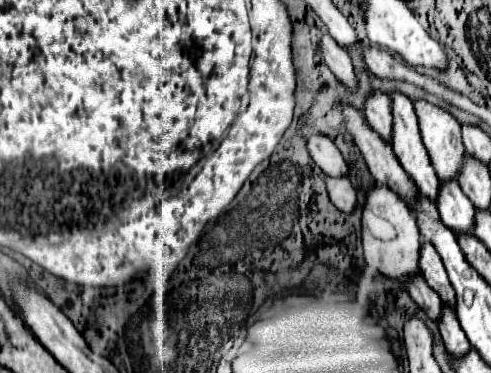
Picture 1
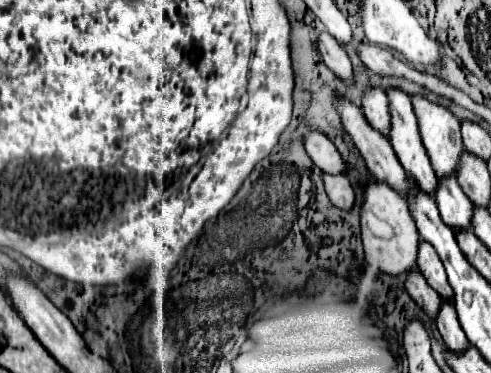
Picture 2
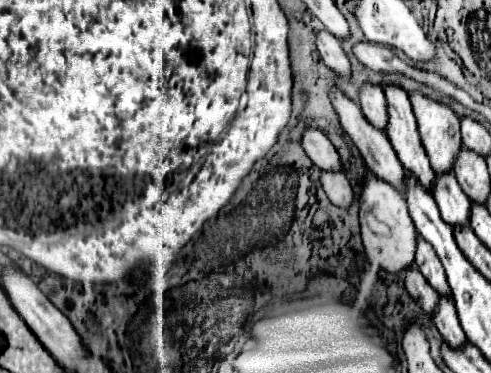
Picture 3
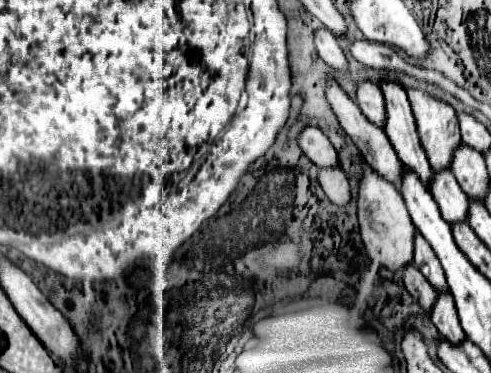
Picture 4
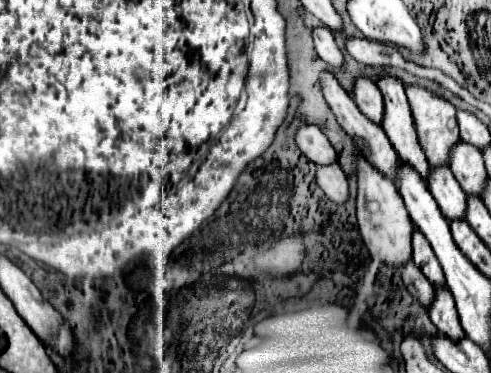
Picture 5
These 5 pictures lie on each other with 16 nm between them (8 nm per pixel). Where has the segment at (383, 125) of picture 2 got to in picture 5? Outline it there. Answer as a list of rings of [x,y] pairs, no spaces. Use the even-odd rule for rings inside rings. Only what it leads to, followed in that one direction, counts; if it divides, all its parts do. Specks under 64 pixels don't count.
[[[360,78],[356,82],[354,90],[354,100],[358,108],[368,116],[374,124],[382,124],[384,120],[384,98],[380,88],[370,80],[370,78]]]

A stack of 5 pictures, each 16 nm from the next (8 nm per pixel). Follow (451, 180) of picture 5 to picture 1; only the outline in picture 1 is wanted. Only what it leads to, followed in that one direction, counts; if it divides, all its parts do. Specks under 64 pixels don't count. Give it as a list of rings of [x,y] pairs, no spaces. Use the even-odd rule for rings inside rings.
[[[458,182],[452,184],[444,184],[440,188],[440,220],[444,222],[444,226],[448,226],[456,236],[462,234],[474,234],[474,206],[468,200],[468,196],[464,196],[464,192],[460,192]]]

